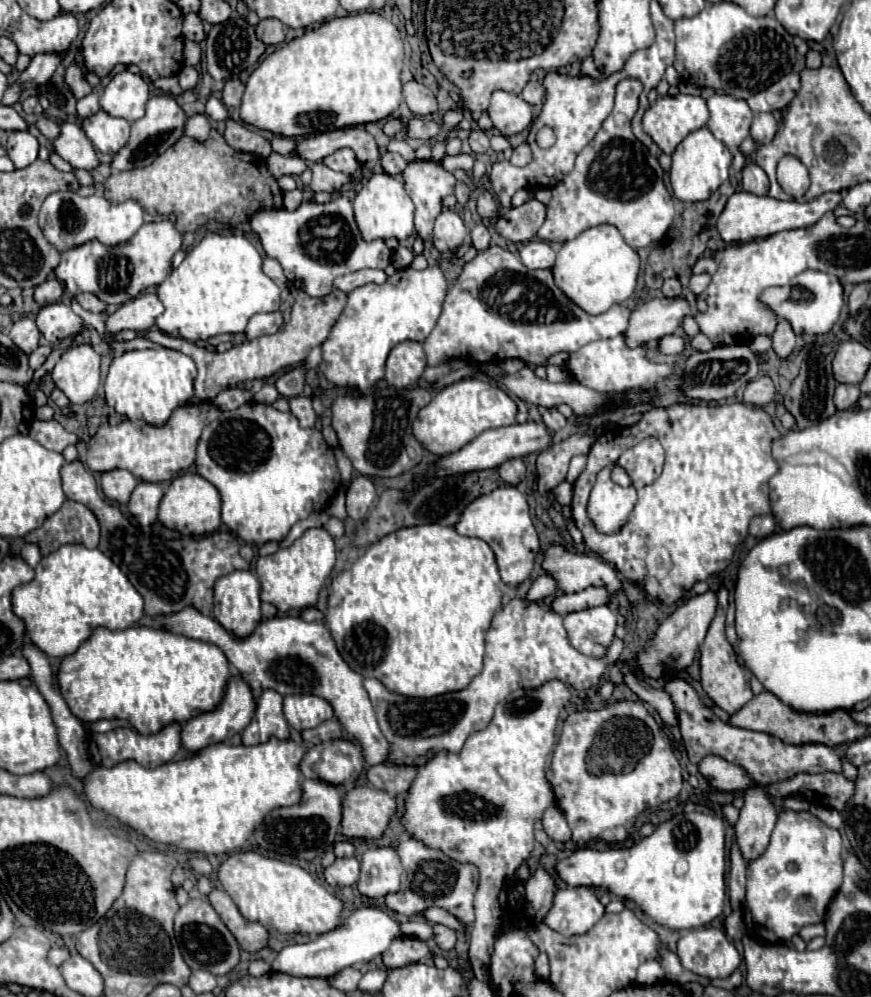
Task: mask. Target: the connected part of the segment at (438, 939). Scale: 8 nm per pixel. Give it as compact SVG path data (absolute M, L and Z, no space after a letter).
M433 924L431 928L433 928L433 940L439 946L439 950L451 950L455 946L455 940L457 940L455 930L451 930L443 924Z

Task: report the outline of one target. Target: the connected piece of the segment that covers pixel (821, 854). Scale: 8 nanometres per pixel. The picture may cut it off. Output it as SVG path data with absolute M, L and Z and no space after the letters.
M783 810L783 812L779 812L779 818L777 818L775 830L773 830L773 834L771 834L769 846L765 848L765 852L763 852L759 858L755 858L755 860L751 860L751 862L747 864L747 900L745 900L745 912L743 912L743 918L745 918L747 928L749 928L749 924L753 924L753 930L755 930L755 926L763 926L759 936L763 936L765 940L769 940L769 942L789 942L791 936L797 934L803 926L823 922L823 908L827 910L827 904L831 902L833 894L839 890L841 880L843 880L843 866L841 866L841 862L843 862L843 860L841 860L841 834L839 834L839 830L829 828L825 822L821 822L821 820L819 820L817 816L813 816L811 812L795 812L795 810Z

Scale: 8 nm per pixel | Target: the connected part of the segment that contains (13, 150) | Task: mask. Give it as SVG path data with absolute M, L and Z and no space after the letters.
M13 132L5 144L7 156L13 160L15 168L25 168L37 158L39 142L31 132Z

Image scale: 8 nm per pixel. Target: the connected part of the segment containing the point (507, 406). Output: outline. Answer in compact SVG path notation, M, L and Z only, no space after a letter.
M463 378L439 390L433 400L421 410L421 418L415 420L415 438L423 446L429 448L435 456L445 456L455 450L461 450L471 438L477 438L481 432L489 428L501 428L515 424L517 404L507 396L499 386L479 380L479 378Z

